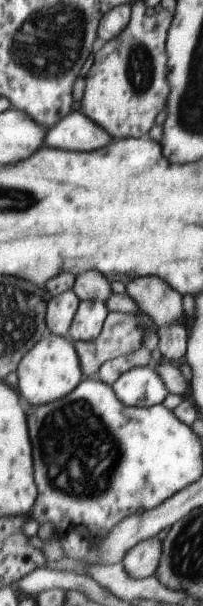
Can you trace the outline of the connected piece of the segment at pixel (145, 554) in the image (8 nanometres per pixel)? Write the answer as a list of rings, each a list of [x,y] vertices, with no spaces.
[[[156,536],[139,541],[122,557],[124,571],[134,579],[143,579],[154,575],[161,553],[161,541]]]

